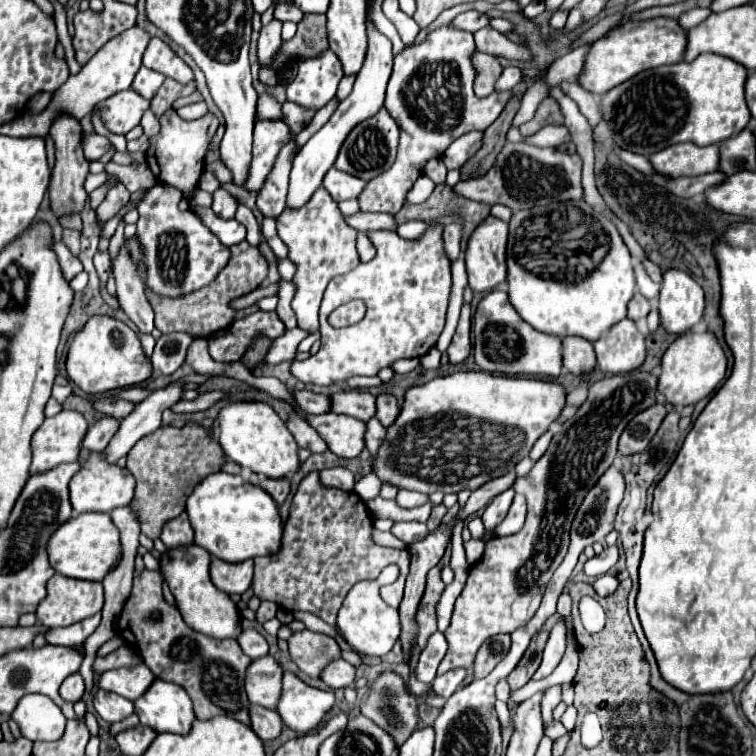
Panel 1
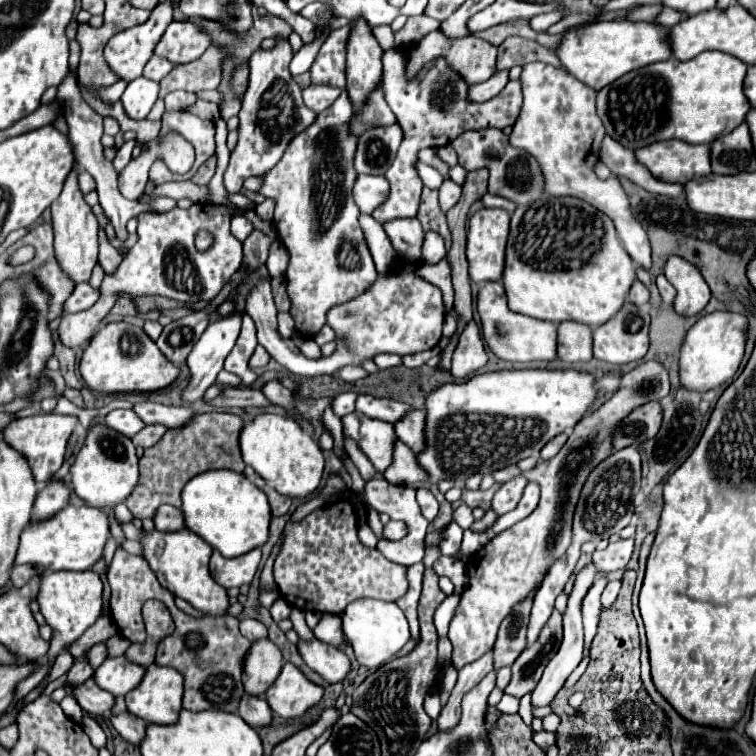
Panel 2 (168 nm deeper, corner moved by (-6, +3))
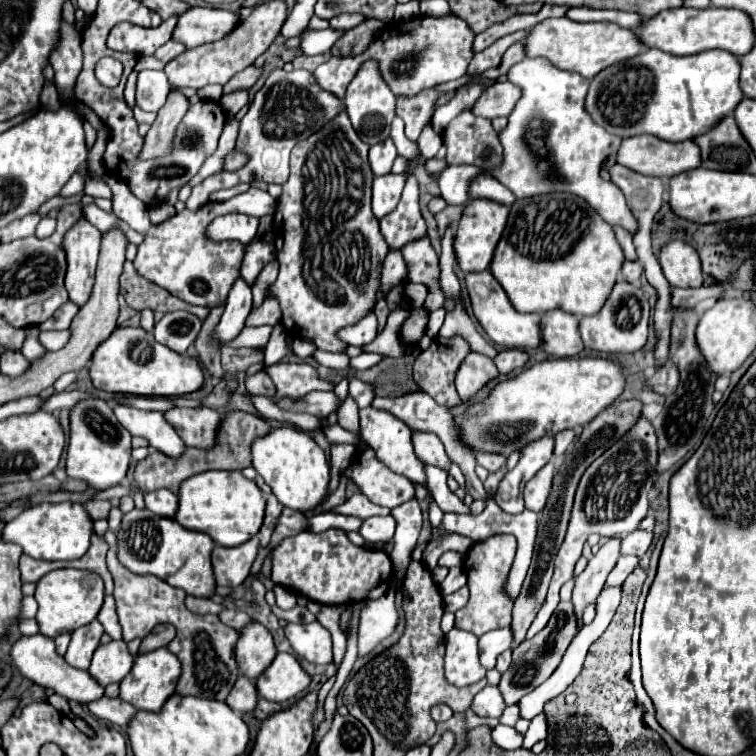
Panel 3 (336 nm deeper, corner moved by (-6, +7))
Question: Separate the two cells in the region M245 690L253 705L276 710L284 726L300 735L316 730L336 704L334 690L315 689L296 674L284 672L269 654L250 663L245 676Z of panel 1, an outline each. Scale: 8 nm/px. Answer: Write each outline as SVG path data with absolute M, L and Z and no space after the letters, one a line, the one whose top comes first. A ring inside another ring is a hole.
M271 655L250 663L245 676L245 690L253 705L276 710L281 698L284 671Z
M284 672L276 711L290 730L300 735L316 730L335 704L334 690L315 689L296 674Z

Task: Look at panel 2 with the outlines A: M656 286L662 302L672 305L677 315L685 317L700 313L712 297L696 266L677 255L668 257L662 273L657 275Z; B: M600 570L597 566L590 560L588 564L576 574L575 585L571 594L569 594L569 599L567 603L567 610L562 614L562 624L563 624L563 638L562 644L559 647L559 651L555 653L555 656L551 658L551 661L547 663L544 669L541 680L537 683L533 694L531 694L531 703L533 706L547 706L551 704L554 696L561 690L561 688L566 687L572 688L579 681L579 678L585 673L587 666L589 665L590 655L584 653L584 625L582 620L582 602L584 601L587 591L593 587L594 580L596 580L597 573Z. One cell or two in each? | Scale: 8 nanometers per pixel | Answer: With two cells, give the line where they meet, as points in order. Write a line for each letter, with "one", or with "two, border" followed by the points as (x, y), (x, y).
A: two, border (662, 272), (675, 290), (672, 305)
B: two, border (585, 654), (562, 684), (564, 686)

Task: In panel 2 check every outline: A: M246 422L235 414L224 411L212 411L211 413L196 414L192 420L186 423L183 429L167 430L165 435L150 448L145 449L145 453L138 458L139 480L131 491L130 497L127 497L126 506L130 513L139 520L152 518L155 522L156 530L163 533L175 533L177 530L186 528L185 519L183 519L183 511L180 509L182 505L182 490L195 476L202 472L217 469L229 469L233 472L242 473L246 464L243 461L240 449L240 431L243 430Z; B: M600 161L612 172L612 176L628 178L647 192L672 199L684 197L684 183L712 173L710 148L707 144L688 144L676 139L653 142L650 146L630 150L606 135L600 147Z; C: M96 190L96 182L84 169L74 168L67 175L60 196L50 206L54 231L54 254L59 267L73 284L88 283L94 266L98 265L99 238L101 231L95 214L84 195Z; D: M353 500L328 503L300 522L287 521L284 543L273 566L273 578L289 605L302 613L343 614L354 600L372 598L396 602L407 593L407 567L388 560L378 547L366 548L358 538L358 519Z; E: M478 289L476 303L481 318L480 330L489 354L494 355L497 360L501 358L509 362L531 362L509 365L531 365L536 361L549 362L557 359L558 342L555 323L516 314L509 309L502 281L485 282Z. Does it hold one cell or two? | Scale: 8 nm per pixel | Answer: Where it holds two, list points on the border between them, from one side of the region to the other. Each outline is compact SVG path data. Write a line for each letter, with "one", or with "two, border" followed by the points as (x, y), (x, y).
A: two, border (179, 508), (163, 503), (154, 512), (152, 518)
B: two, border (634, 150), (634, 157), (653, 177), (682, 185)
C: two, border (78, 168), (77, 184), (78, 189), (83, 195)
D: one
E: one

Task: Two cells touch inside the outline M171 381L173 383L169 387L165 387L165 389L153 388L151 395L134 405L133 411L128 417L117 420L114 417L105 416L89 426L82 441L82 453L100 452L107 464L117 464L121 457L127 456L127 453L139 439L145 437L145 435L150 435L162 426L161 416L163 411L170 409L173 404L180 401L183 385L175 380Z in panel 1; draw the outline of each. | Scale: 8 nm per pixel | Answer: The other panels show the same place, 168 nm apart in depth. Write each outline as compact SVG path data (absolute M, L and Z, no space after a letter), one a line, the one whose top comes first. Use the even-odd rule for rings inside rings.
M175 380L165 389L153 388L153 393L134 405L132 413L120 420L120 425L100 453L107 464L117 464L121 457L133 448L139 439L150 435L162 426L161 416L165 409L180 401L183 385Z
M105 416L96 421L95 424L89 426L82 441L82 453L88 454L103 451L107 447L107 444L109 444L109 441L112 440L119 425L120 420Z

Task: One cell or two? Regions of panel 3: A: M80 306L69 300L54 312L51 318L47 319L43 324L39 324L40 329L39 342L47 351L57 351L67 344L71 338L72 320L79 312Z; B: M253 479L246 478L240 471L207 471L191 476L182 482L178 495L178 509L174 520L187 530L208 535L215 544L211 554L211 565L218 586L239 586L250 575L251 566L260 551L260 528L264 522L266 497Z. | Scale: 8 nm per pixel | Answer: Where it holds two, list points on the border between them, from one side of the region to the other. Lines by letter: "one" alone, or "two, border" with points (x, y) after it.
A: two, border (69, 328), (55, 329), (41, 331)
B: two, border (258, 534), (232, 547), (215, 544)

